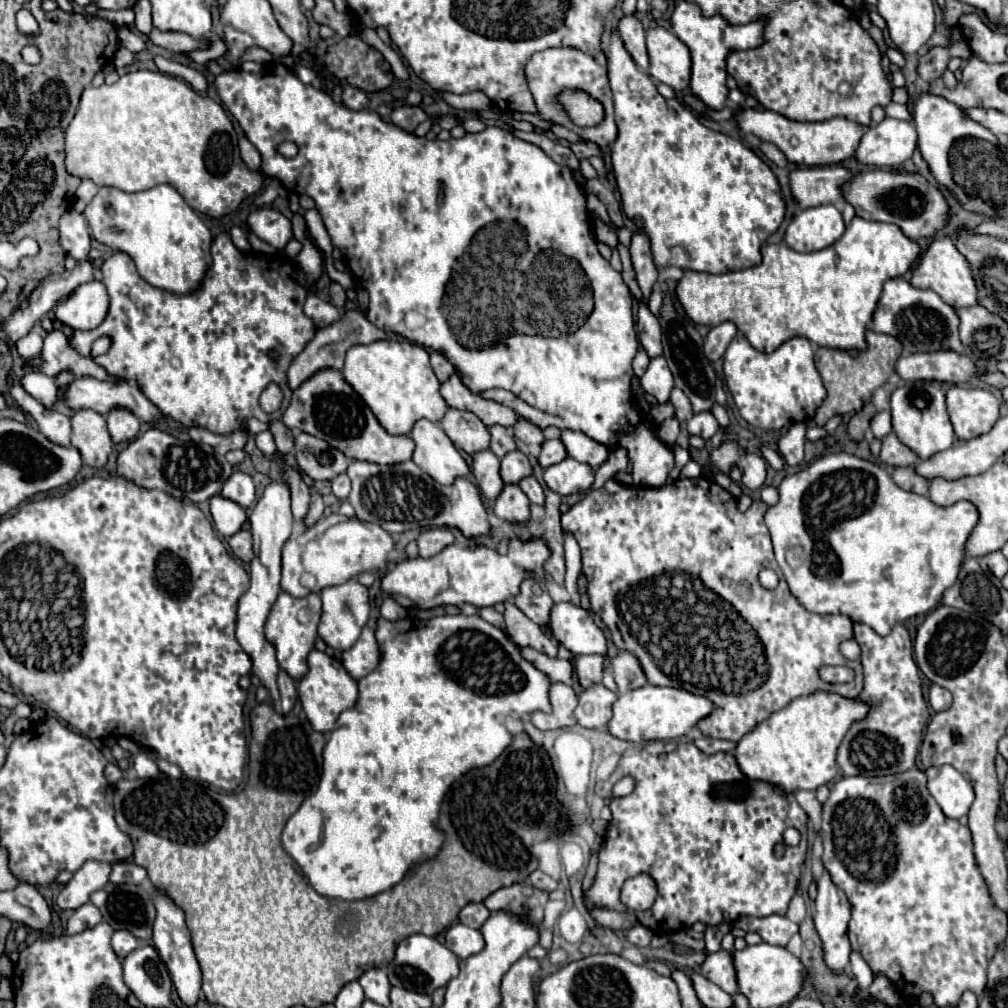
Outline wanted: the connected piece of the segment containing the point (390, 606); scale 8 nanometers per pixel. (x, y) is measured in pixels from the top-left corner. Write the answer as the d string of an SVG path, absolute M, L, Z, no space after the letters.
M386 597L386 599L382 601L380 613L382 613L382 617L386 617L388 621L396 621L396 619L406 617L406 609L404 609L402 605L398 605L392 597Z

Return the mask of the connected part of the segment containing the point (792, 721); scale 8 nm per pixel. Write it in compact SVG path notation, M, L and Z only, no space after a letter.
M816 691L790 701L788 707L772 713L756 725L752 733L742 737L736 747L736 759L742 773L750 779L762 779L786 789L818 789L830 783L836 773L836 751L852 723L862 721L870 711L866 701L858 697L842 697L832 691Z

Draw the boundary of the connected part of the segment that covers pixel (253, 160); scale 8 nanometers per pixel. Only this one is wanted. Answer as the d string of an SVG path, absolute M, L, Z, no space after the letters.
M240 137L240 153L242 153L244 163L252 171L260 171L260 167L262 167L262 155L258 153L258 149L246 137Z

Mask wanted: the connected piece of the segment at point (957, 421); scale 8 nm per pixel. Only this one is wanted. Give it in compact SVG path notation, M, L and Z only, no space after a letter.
M952 385L946 405L958 439L974 439L988 433L1000 417L1000 401L992 391L980 387Z

